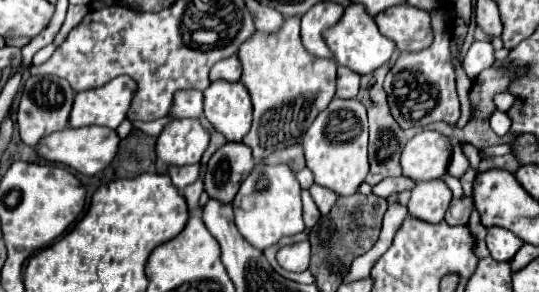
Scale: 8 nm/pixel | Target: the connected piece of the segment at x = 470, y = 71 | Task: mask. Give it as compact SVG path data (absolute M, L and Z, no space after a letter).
M477 42L471 44L467 56L463 58L463 70L465 74L469 76L471 82L475 82L475 78L485 70L489 68L491 64L495 62L495 56L493 56L493 46L491 42Z

